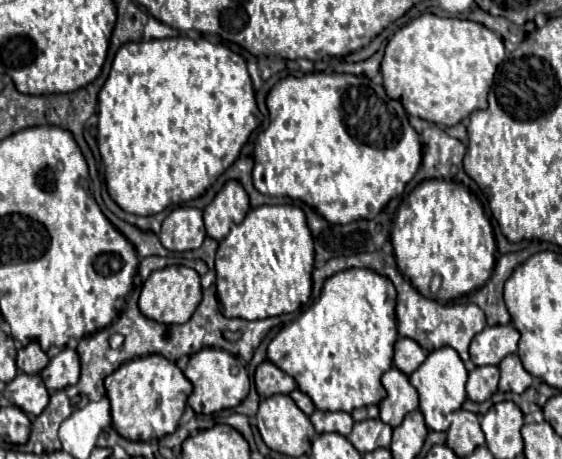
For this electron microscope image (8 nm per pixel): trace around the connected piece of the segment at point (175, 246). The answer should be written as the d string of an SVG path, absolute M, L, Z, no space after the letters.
M176 207L162 221L160 241L170 251L198 249L206 237L202 211L196 207Z

